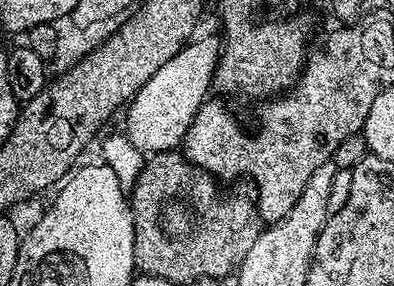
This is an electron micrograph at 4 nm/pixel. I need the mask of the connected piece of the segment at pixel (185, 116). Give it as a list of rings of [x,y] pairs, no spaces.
[[[201,36],[173,54],[173,58],[169,58],[169,62],[165,62],[165,66],[161,66],[161,70],[157,70],[157,74],[153,74],[153,78],[149,78],[130,101],[126,109],[125,135],[140,152],[154,154],[178,149],[197,110],[208,99],[207,91],[212,91],[215,67],[219,65],[221,44],[216,37],[214,40],[211,36]]]

